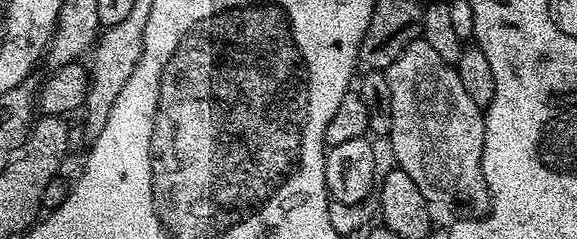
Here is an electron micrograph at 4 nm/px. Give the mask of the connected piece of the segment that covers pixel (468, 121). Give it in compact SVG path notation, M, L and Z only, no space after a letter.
M420 40L409 44L409 48L405 48L405 52L401 52L401 56L397 56L395 63L385 73L389 80L389 92L391 93L391 133L389 137L392 140L398 169L409 172L409 180L413 180L413 184L417 184L417 188L421 188L421 192L427 198L428 203L436 204L435 202L447 202L450 198L456 198L461 205L468 206L471 210L476 210L474 212L476 215L486 215L487 211L491 209L491 197L487 191L485 176L481 168L483 145L485 144L484 111L477 104L473 104L473 99L469 97L469 92L465 92L465 84L461 84L458 69L452 63L441 60L441 56L437 56L437 52L433 52L433 48L429 48L427 42Z

